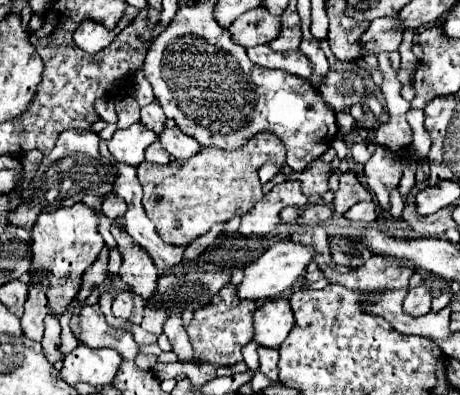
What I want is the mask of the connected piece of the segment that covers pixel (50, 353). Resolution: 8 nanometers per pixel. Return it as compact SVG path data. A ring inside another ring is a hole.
M47 316L45 320L45 338L43 338L43 352L45 358L55 364L59 360L63 360L63 354L59 352L59 340L61 340L61 326L59 320L55 320L53 316Z

